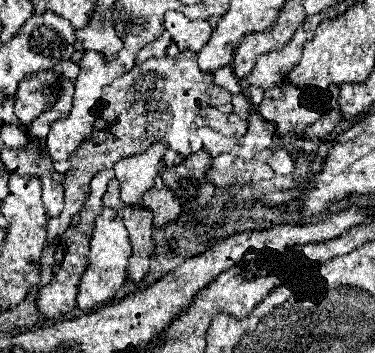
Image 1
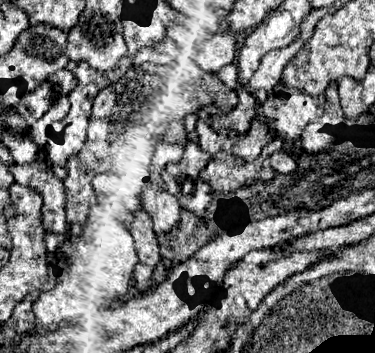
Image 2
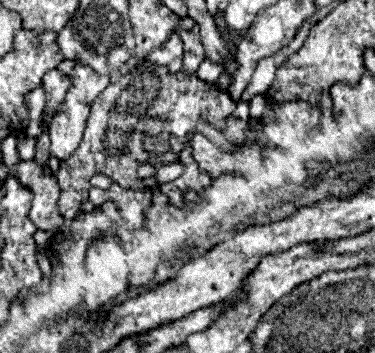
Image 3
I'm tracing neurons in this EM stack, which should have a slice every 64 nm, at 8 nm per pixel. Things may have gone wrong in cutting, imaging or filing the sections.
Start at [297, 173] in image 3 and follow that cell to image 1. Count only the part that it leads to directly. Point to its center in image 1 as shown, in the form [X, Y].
[280, 161]

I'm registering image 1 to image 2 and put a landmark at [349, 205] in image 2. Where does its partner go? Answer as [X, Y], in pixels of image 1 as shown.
[345, 215]

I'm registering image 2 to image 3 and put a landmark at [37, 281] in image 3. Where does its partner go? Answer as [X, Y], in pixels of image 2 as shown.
[45, 284]

